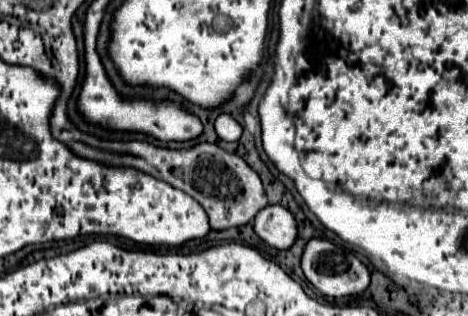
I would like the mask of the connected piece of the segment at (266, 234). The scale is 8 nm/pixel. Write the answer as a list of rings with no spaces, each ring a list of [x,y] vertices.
[[[267,206],[255,214],[255,234],[277,250],[289,248],[297,238],[297,224],[293,214],[283,206]]]

